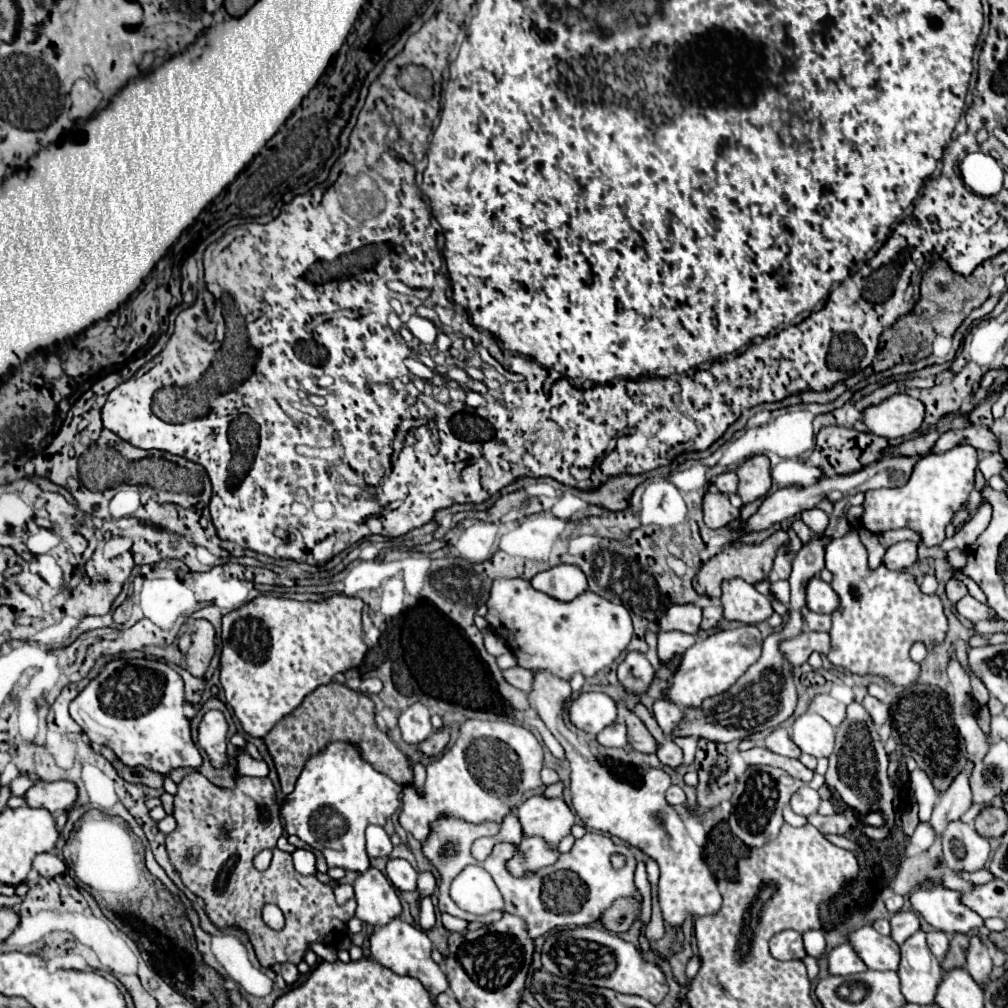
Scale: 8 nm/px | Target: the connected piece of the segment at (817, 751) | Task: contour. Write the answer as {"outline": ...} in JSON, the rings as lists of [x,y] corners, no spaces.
{"outline":[[[804,712],[794,720],[790,738],[802,752],[816,758],[828,758],[834,748],[834,728],[814,712]]]}

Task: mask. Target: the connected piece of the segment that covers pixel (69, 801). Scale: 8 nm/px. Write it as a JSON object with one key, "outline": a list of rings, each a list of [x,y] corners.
{"outline":[[[50,782],[40,786],[32,786],[24,800],[30,808],[46,808],[50,812],[66,810],[76,802],[76,786],[72,782]]]}

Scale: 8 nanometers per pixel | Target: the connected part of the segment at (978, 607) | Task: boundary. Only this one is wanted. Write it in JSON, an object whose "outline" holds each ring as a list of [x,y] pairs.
{"outline":[[[970,594],[964,596],[964,598],[960,598],[960,600],[956,602],[956,610],[958,610],[964,618],[968,618],[970,622],[986,620],[986,618],[992,618],[992,614],[994,614],[992,608],[980,604],[980,602],[978,602],[976,598],[972,598]]]}

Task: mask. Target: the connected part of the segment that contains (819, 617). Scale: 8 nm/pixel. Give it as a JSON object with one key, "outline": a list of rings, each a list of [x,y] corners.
{"outline":[[[804,612],[806,624],[810,630],[818,630],[818,632],[828,632],[830,630],[830,614],[814,614],[814,612]]]}

